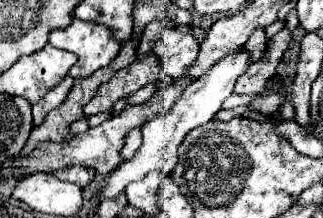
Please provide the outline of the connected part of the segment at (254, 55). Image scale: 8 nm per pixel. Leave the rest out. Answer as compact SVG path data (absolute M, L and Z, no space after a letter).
M257 28L253 30L253 34L249 36L249 40L245 42L245 50L249 52L249 64L259 62L265 54L265 46L267 46L267 36L265 36L265 28Z

